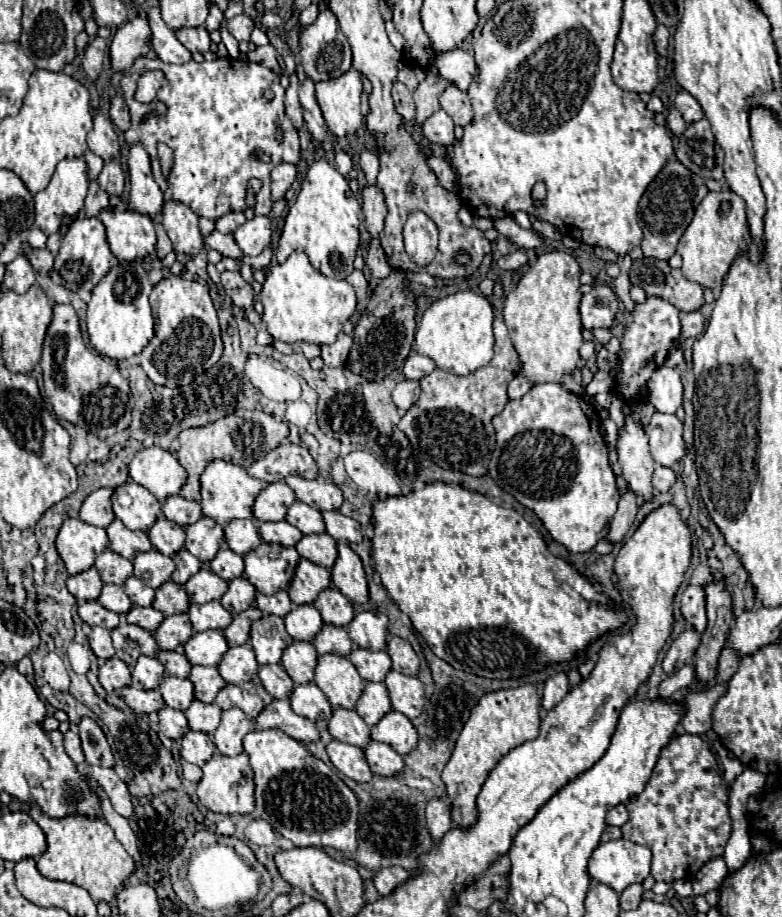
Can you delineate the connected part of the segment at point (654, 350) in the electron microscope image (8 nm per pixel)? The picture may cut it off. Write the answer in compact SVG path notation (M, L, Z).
M648 297L646 303L636 305L634 313L624 311L618 321L626 325L626 333L622 339L622 349L626 351L624 361L622 361L622 375L616 381L616 387L620 395L626 399L626 403L634 403L640 395L646 393L646 381L658 369L664 365L666 357L670 351L680 347L680 311L672 307L670 303L658 299L658 297Z

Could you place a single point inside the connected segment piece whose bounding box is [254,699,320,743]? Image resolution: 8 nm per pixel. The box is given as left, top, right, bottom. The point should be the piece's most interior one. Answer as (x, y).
(278, 715)

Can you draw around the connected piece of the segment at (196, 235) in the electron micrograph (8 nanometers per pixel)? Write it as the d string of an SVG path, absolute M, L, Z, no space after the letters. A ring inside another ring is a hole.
M166 201L162 211L162 225L176 253L194 257L200 249L204 249L204 237L198 229L198 215L184 203Z

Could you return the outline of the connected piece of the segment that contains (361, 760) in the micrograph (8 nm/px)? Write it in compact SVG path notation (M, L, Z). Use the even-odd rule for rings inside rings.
M334 739L326 747L326 751L330 755L332 765L340 773L344 773L346 777L354 779L356 783L366 783L368 779L372 779L372 771L368 767L366 755L360 747L354 747L354 745L348 745L348 743L342 743L342 741Z

